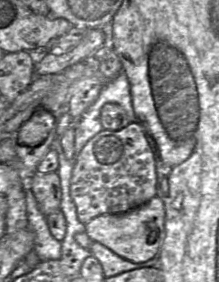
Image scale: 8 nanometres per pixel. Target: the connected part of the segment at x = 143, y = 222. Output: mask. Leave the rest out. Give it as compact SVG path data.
M155 196L146 204L124 214L104 214L86 224L86 234L119 256L136 263L146 262L159 253L165 237L166 211L164 202Z

